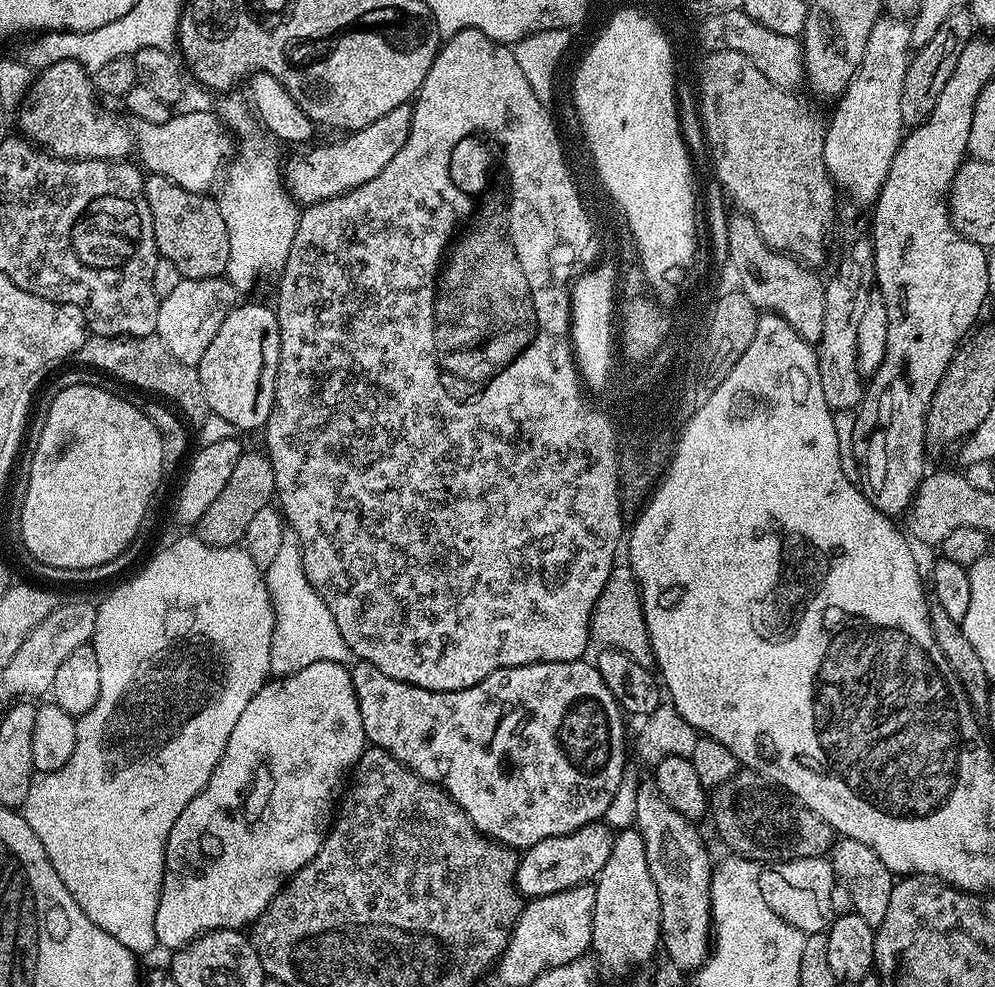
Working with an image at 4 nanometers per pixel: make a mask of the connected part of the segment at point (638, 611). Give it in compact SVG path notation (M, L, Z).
M617 563L612 569L610 578L606 578L606 586L602 586L602 594L598 594L598 602L594 602L594 610L590 618L590 636L595 643L597 640L597 645L622 650L630 654L634 662L647 668L653 667L654 657L650 646L650 634L646 630L640 584L627 563Z

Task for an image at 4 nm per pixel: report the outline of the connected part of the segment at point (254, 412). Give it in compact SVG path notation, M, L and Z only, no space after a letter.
M240 302L232 307L198 365L202 390L206 390L206 402L210 402L212 415L226 418L237 430L263 429L276 397L279 353L278 318L269 305L267 308L264 304Z

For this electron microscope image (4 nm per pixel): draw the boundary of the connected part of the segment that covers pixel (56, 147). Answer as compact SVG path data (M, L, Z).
M54 62L54 66L35 73L29 92L18 108L20 114L19 131L31 140L38 148L51 152L53 156L61 156L64 160L119 160L129 159L134 152L132 129L123 124L108 108L103 108L93 77L78 62Z

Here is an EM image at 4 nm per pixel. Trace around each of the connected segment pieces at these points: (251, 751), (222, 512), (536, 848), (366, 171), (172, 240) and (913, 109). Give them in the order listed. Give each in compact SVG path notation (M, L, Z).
M314 662L314 666L306 666L306 670L298 670L289 676L265 683L264 688L258 690L258 694L254 694L250 702L246 702L246 710L238 714L238 722L234 725L234 730L230 730L230 742L226 742L226 750L218 766L214 766L210 782L206 782L206 786L196 795L194 802L190 802L190 806L186 806L186 810L178 814L170 830L164 855L164 877L158 898L158 914L154 918L157 945L161 949L164 947L168 948L167 950L175 950L186 947L190 941L206 932L213 932L219 928L240 930L255 924L257 918L266 910L266 906L270 906L272 899L288 883L288 879L298 870L302 870L302 866L306 866L306 862L310 862L318 854L322 842L328 836L329 828L334 823L338 797L365 747L362 714L358 710L358 698L354 694L351 671L345 665L338 662Z
M241 451L238 462L234 465L234 471L226 481L226 487L218 493L218 498L214 498L214 503L206 509L206 514L202 514L198 535L203 544L209 544L211 548L231 548L239 545L246 534L246 526L250 526L254 514L258 514L258 510L267 508L273 503L276 494L274 466L267 451L259 451Z
M604 822L587 824L570 834L558 834L554 838L542 838L534 846L523 849L516 862L516 890L524 898L549 896L562 890L570 890L579 884L595 881L610 850L614 846L613 829Z
M412 104L394 106L394 110L382 114L382 118L374 118L370 126L362 126L349 131L345 140L337 144L324 144L321 148L312 148L305 156L287 157L282 168L282 183L288 189L297 205L307 206L341 196L343 192L362 186L362 182L370 182L370 178L378 178L386 165L394 159L394 154L406 146L406 138L412 129Z
M149 175L144 181L146 202L150 206L150 218L154 222L156 251L178 270L181 278L201 280L202 278L223 277L229 261L229 236L226 222L222 222L222 210L211 195L191 192L170 178Z
M957 10L946 18L946 22L942 22L942 26L938 26L932 38L915 49L908 62L905 81L902 82L900 105L905 127L916 127L934 110L934 102L938 102L942 86L946 86L950 74L954 74L954 66L958 66L962 50L973 37L972 28L974 21L971 13L968 10Z

